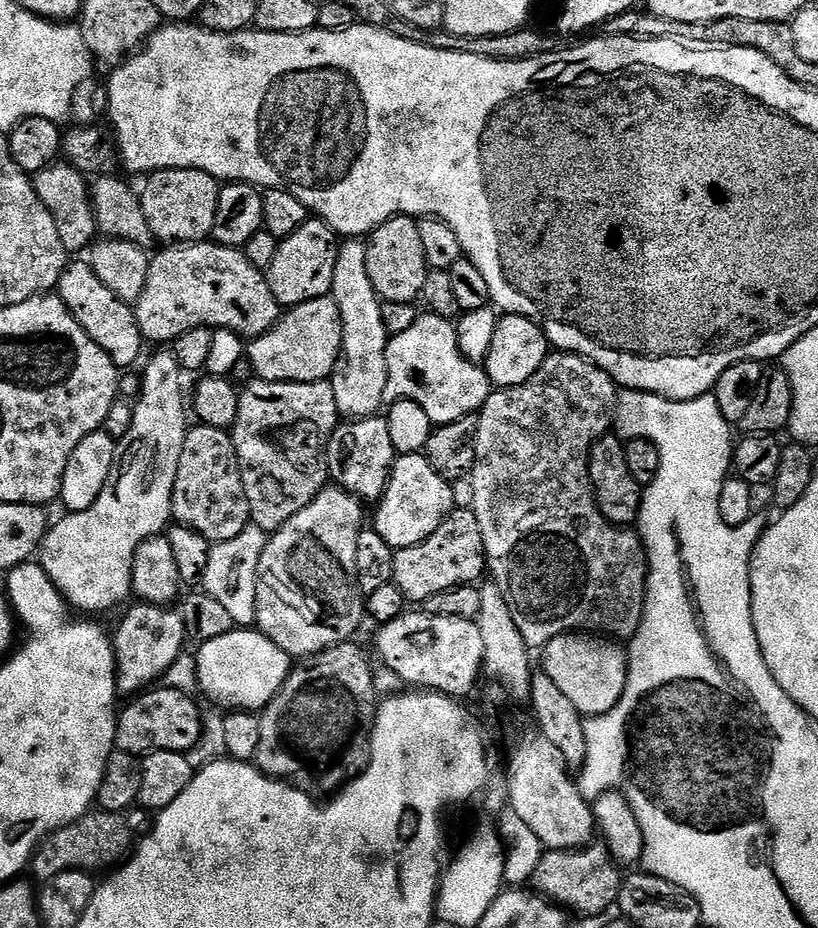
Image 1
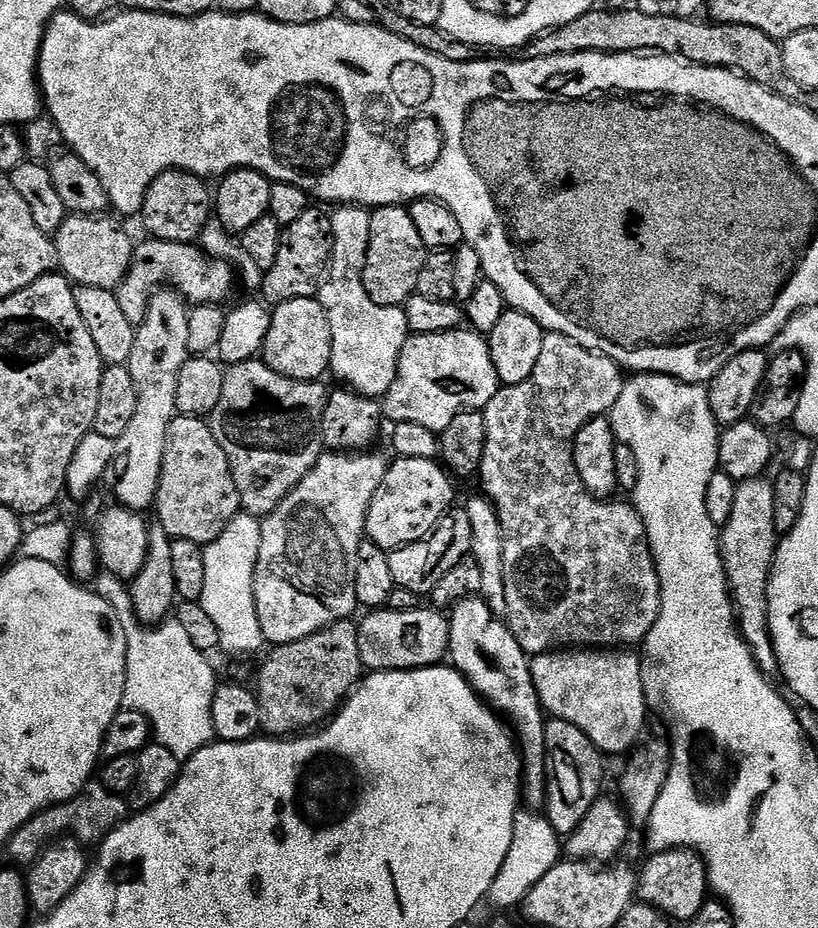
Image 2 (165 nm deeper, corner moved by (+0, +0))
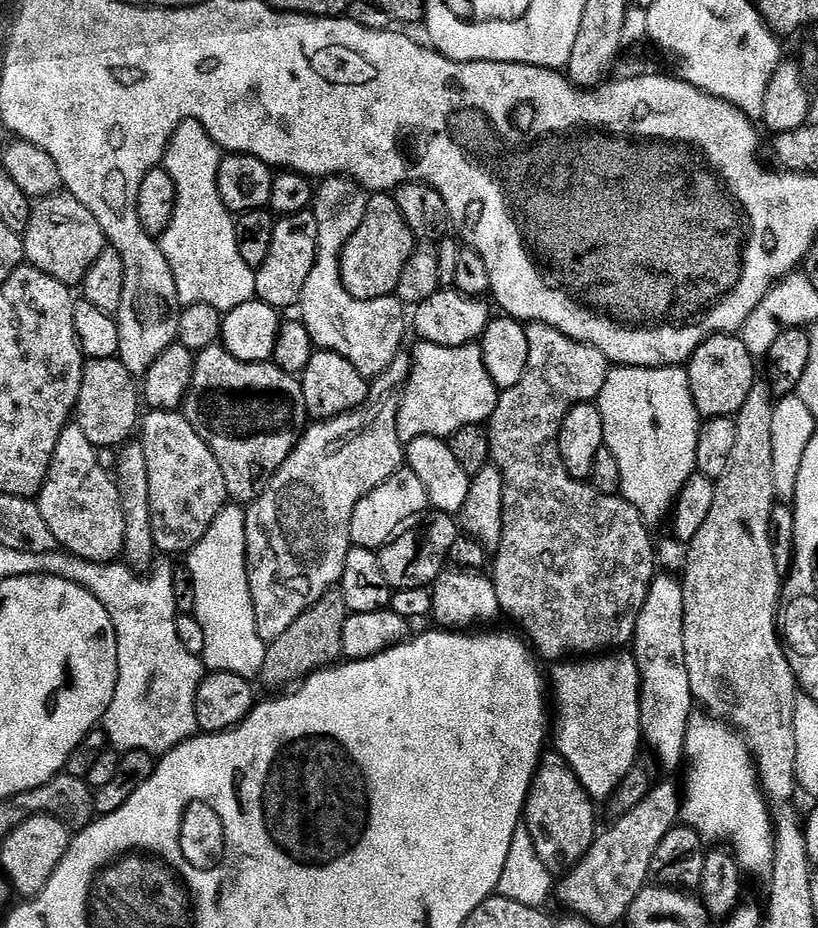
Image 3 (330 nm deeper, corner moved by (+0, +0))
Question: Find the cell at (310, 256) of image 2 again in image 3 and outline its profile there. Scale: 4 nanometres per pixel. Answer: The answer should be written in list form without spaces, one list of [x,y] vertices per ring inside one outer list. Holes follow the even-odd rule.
[[[315,211],[299,212],[293,216],[282,216],[274,226],[274,242],[270,242],[270,254],[266,262],[256,269],[256,295],[263,304],[271,308],[295,309],[302,298],[302,290],[310,272],[314,270],[316,251],[320,248],[320,235]]]

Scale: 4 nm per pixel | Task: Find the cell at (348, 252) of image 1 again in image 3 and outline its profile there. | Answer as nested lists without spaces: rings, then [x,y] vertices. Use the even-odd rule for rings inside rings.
[[[329,176],[319,181],[314,211],[320,248],[316,251],[314,270],[302,290],[298,312],[301,312],[302,322],[308,327],[317,349],[342,354],[342,358],[354,362],[363,376],[375,378],[401,355],[404,335],[410,332],[410,320],[408,316],[404,317],[406,306],[395,295],[359,300],[346,290],[340,276],[340,257],[354,230],[362,226],[362,218],[366,218],[368,213],[369,199],[369,193],[350,176]]]

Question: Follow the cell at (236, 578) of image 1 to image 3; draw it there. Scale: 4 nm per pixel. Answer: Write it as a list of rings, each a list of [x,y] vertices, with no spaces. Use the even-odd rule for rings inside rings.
[[[235,502],[225,504],[223,510],[210,522],[210,530],[187,553],[186,569],[192,576],[194,594],[194,614],[206,633],[206,650],[202,657],[202,663],[209,673],[226,671],[227,674],[240,675],[251,681],[259,677],[262,670],[262,662],[266,662],[266,650],[268,644],[258,634],[258,622],[254,614],[254,602],[250,594],[250,582],[248,581],[248,543],[246,542],[246,511]]]

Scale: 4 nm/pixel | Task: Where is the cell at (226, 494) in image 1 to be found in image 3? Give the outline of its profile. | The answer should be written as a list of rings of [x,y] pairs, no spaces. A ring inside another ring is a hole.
[[[180,410],[149,411],[139,425],[138,439],[142,450],[146,450],[146,467],[150,473],[150,518],[154,522],[156,551],[160,554],[187,554],[195,544],[202,542],[206,530],[210,530],[210,522],[214,522],[214,518],[218,518],[225,504],[229,503],[230,497],[226,490],[222,466],[218,464],[218,458],[214,456],[207,442],[200,437],[198,430],[190,426],[190,422]]]

